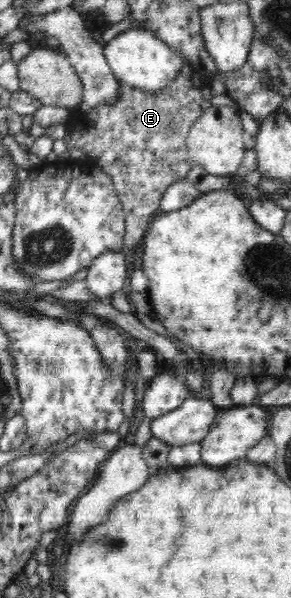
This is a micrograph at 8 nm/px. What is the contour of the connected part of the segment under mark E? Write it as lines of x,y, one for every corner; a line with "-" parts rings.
179,73
165,88
146,91
120,83
116,101
87,110
70,110
64,124
64,142
69,150
83,148
86,157
95,158
101,171
113,179
117,196
125,213
123,252
133,252
144,240
151,221
161,212
163,193
178,180
185,179
194,160
188,153
186,138
191,125
202,116
201,104
207,91
193,85
190,77

